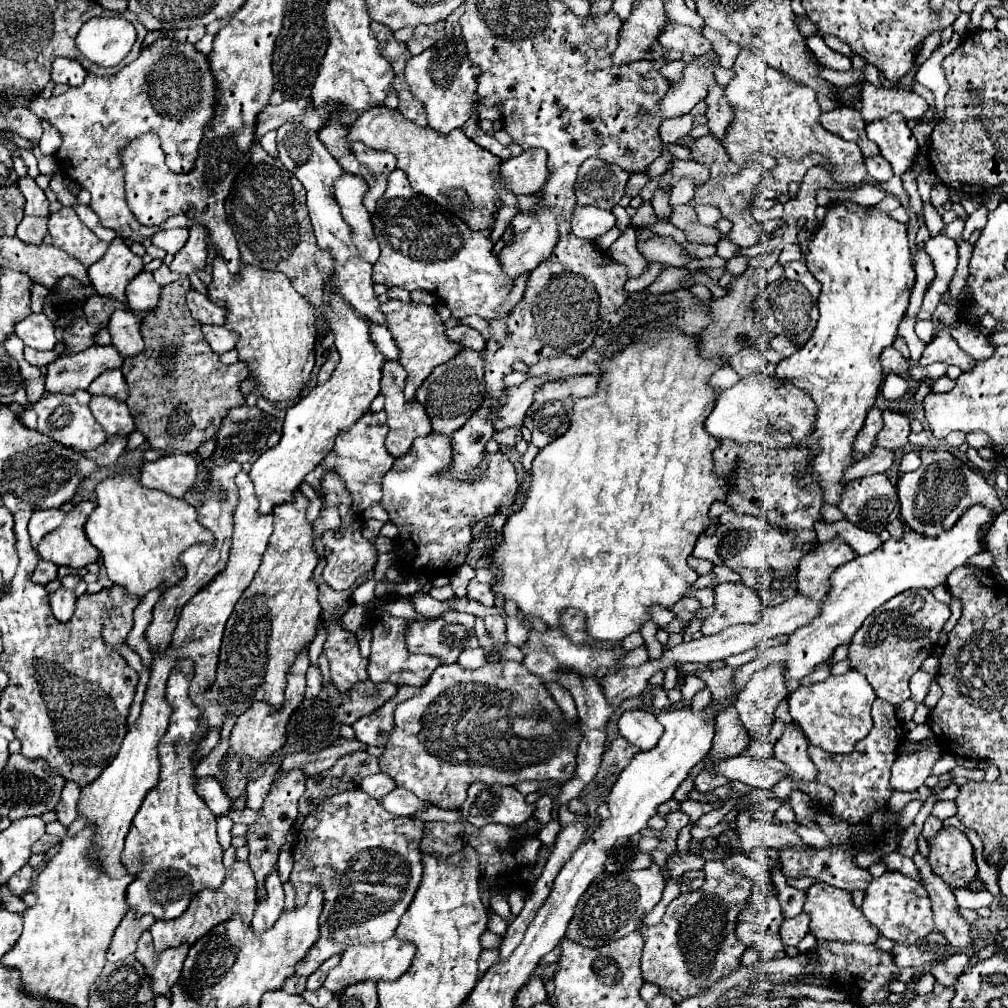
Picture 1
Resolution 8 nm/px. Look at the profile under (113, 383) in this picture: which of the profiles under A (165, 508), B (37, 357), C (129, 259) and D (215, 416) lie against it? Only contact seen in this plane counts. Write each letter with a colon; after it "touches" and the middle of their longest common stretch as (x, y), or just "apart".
A: apart
B: apart
C: apart
D: touches (125, 383)

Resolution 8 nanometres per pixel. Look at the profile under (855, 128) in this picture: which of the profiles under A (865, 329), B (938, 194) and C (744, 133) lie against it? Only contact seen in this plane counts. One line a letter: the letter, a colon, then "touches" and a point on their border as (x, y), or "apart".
A: apart
B: apart
C: touches (840, 136)

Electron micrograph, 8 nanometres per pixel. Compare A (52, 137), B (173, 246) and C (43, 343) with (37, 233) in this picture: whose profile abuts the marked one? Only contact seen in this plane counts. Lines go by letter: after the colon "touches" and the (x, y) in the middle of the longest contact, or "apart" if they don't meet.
A: apart
B: apart
C: apart

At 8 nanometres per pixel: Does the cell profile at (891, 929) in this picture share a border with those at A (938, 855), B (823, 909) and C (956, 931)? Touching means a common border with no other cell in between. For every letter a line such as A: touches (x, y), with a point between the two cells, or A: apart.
A: apart
B: touches (869, 922)
C: touches (931, 903)

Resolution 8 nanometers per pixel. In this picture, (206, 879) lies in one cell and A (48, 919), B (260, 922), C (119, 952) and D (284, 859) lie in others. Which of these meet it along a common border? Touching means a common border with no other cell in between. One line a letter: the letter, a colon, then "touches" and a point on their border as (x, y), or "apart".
A: touches (127, 888)
B: apart
C: touches (141, 916)
D: apart

